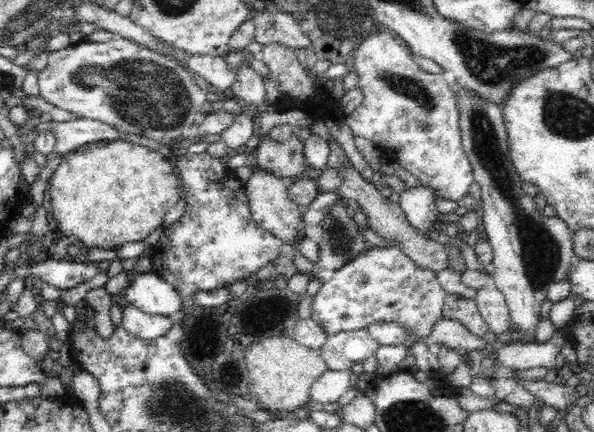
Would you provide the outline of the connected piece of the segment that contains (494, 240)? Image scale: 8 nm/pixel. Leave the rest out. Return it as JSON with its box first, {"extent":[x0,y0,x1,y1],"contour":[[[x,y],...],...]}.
{"extent":[454,84,573,343],"contour":[[[454,84],[455,94],[457,94],[457,104],[459,105],[461,136],[466,151],[466,156],[470,159],[475,181],[481,186],[484,203],[484,214],[482,214],[483,227],[487,233],[487,239],[493,250],[491,262],[494,286],[498,287],[506,297],[506,302],[510,311],[510,318],[514,328],[521,333],[524,343],[536,343],[535,332],[538,322],[541,321],[540,308],[542,300],[546,299],[546,292],[550,284],[560,282],[569,272],[570,262],[572,262],[573,236],[572,231],[564,220],[554,216],[547,218],[543,212],[538,210],[533,197],[522,191],[523,180],[512,164],[512,159],[508,155],[509,143],[507,129],[504,123],[502,106],[488,103],[480,97],[476,97],[472,91],[464,89],[462,85]]]}

